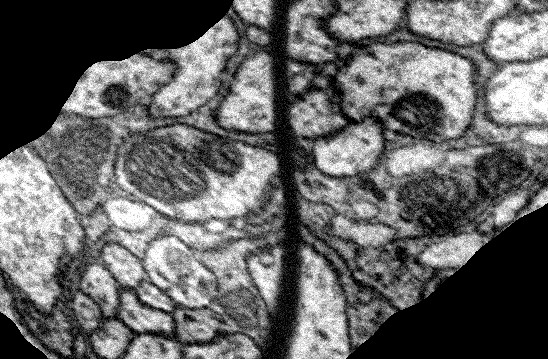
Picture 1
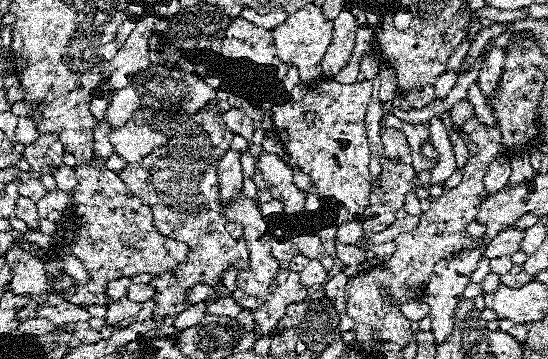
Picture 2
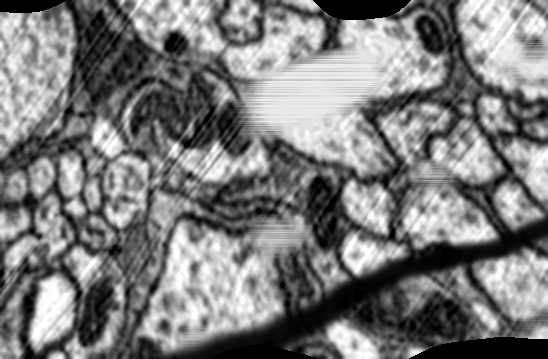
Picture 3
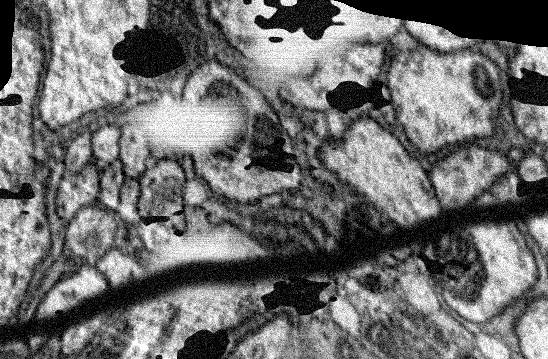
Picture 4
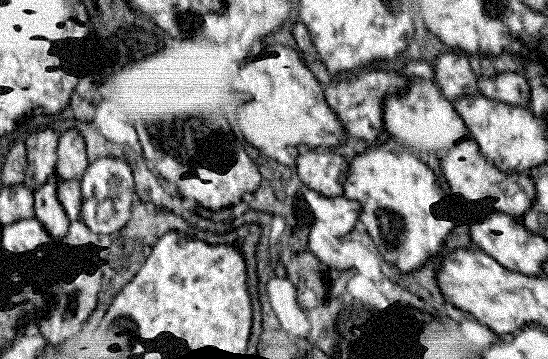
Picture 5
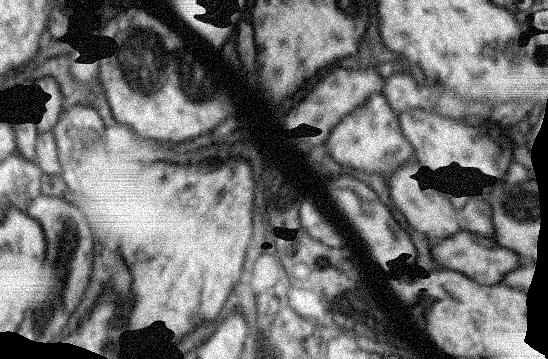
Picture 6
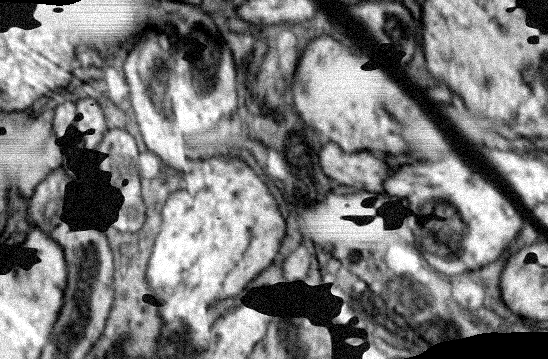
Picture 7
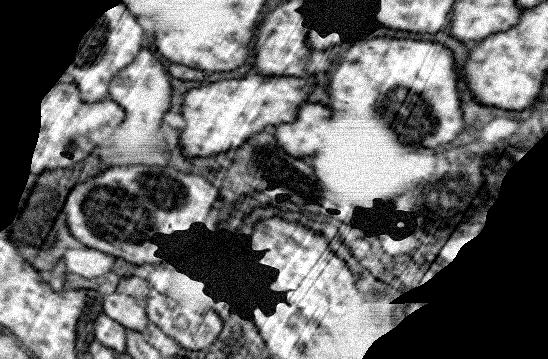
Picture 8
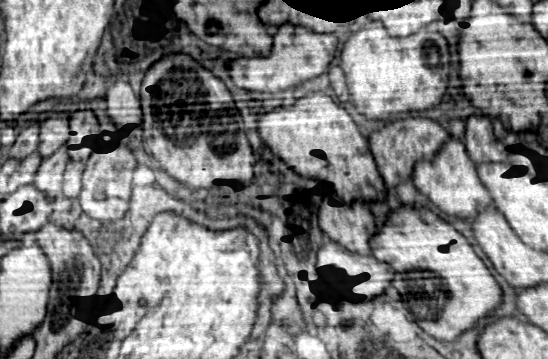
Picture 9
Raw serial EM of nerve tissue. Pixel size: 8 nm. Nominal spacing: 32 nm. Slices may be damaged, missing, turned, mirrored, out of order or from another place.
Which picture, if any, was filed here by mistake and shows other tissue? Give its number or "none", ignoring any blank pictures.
2

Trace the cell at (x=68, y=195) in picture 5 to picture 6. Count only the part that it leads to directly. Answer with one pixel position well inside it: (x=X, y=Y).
(x=48, y=162)

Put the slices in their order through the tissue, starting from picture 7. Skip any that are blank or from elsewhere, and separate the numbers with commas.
7, 6, 4, 8, 9, 3, 1, 5

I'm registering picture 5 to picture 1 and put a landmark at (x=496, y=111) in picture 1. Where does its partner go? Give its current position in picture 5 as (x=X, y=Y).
(x=452, y=282)

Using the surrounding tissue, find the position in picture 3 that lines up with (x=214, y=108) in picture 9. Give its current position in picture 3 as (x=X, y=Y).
(x=219, y=101)

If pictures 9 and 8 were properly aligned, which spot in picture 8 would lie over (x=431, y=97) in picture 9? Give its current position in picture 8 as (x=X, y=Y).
(x=252, y=3)

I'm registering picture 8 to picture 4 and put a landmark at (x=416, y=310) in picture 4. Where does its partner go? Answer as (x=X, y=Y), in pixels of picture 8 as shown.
(x=429, y=179)

